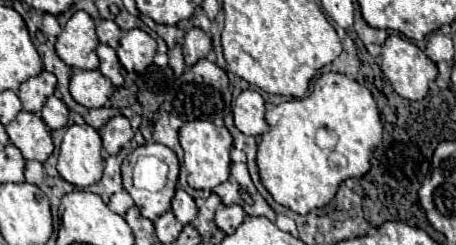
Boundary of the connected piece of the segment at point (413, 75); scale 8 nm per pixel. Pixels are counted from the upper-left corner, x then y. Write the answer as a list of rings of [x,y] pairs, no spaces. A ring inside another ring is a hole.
[[[399,35],[387,37],[381,71],[393,89],[409,101],[421,101],[429,91],[429,83],[437,79],[437,65],[415,43]]]

